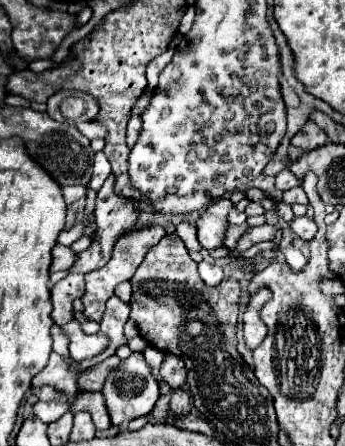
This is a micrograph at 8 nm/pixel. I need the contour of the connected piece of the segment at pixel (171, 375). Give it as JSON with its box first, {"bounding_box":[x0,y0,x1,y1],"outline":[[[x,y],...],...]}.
{"bounding_box":[160,353,186,389],"outline":[[[170,353],[164,355],[164,363],[162,363],[160,373],[162,373],[164,381],[166,381],[172,389],[182,387],[184,381],[186,381],[186,369],[184,369],[182,359],[178,359],[176,355],[170,355]]]}

